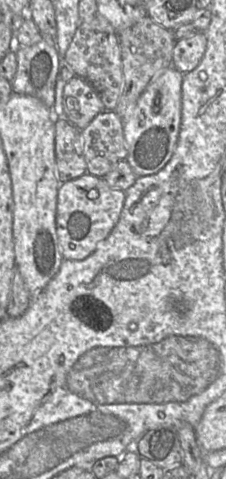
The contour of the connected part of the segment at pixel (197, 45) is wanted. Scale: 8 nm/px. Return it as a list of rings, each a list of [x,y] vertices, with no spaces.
[[[204,32],[177,40],[172,52],[172,66],[182,73],[194,70],[204,56],[206,45]]]

